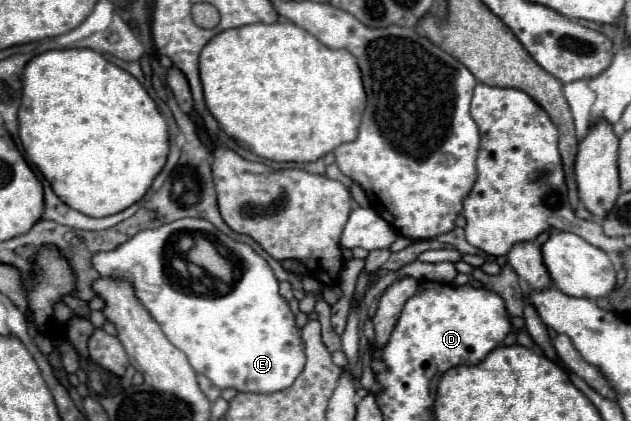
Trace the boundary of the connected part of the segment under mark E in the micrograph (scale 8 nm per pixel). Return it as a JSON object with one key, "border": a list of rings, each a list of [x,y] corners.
{"border":[[[173,221],[157,229],[139,231],[117,249],[97,253],[93,265],[101,277],[129,281],[141,305],[161,325],[167,339],[187,355],[195,373],[209,377],[219,389],[277,393],[291,387],[305,367],[305,347],[301,343],[301,329],[295,325],[287,299],[279,293],[279,281],[269,263],[251,245],[233,241],[207,225],[203,231],[217,237],[223,247],[243,261],[241,275],[229,287],[209,287],[207,293],[177,289],[165,277],[163,251],[169,237],[179,233],[179,227],[181,221]]]}

